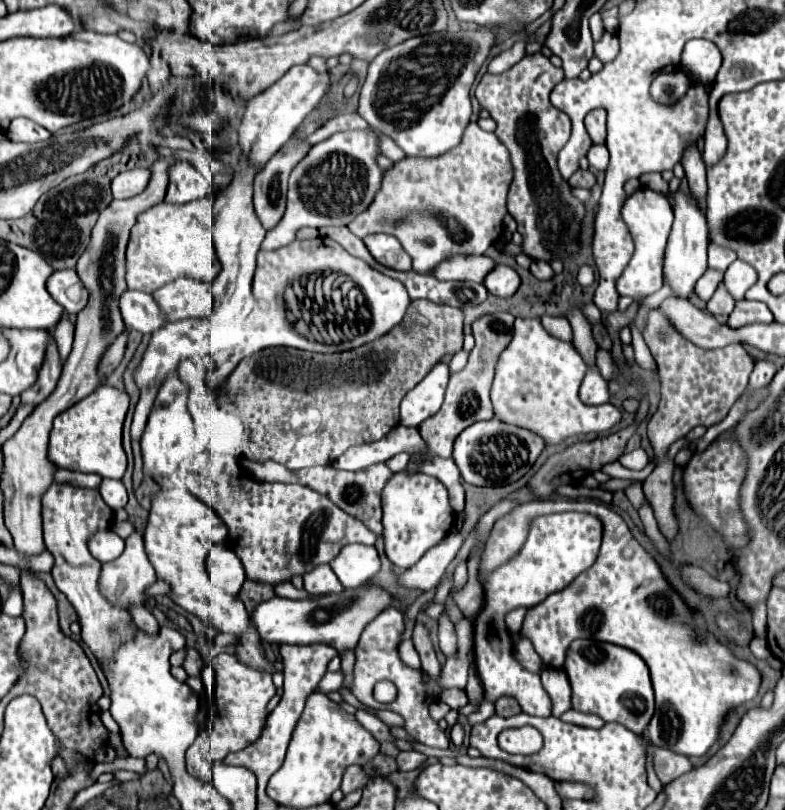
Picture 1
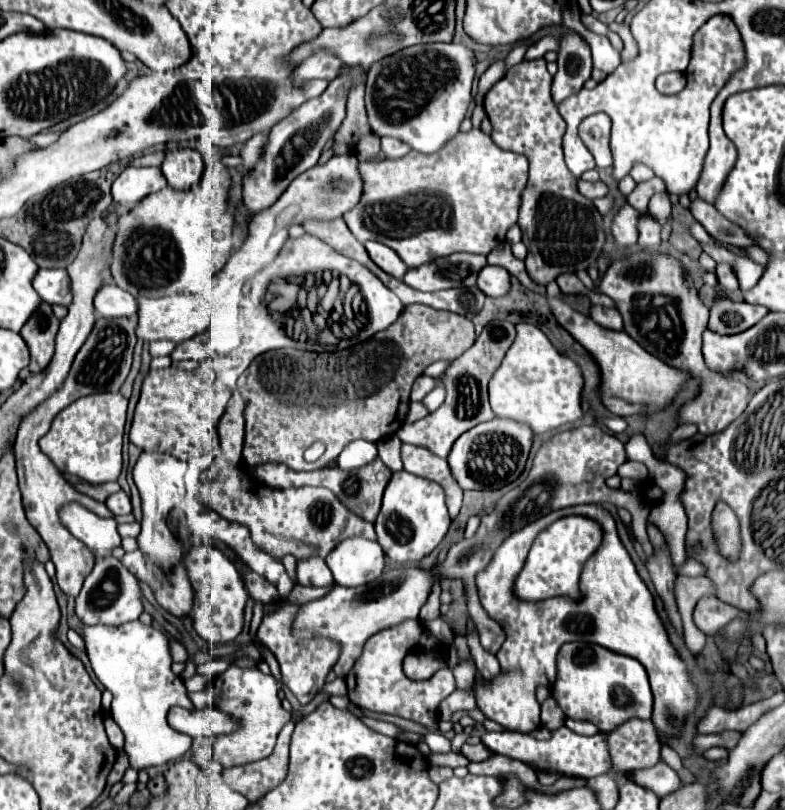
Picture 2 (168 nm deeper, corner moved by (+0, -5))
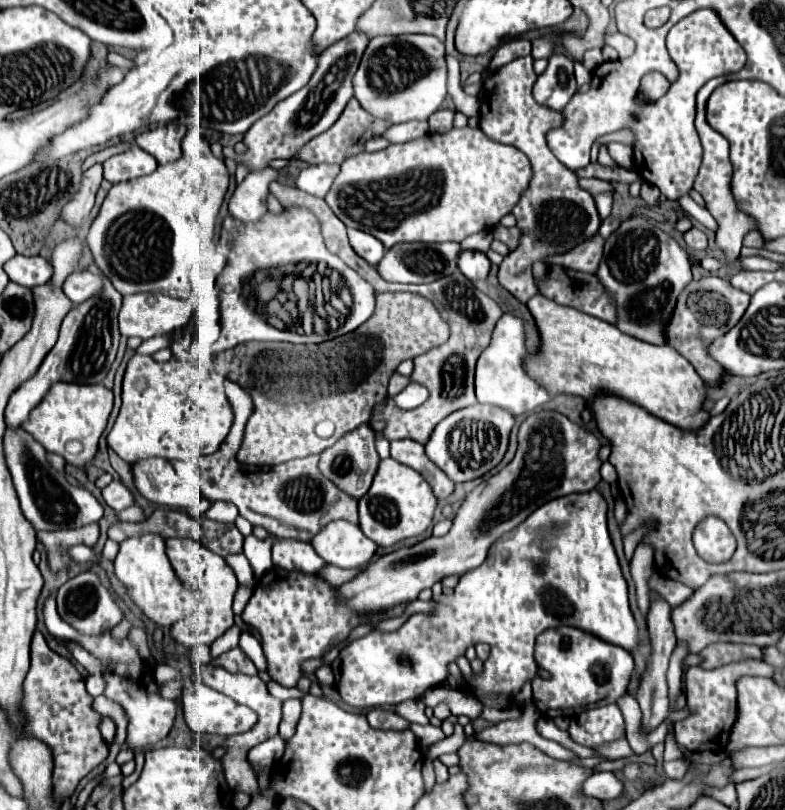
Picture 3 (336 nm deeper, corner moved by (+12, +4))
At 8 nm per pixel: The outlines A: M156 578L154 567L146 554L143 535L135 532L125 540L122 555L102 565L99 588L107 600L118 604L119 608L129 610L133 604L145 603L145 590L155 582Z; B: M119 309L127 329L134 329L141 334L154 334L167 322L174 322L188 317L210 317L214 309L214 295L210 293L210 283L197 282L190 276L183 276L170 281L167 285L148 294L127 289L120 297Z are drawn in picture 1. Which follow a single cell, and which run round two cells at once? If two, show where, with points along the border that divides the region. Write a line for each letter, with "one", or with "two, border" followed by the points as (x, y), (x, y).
A: one
B: two, border (152, 294), (165, 314), (167, 321)

